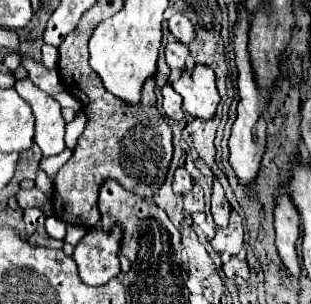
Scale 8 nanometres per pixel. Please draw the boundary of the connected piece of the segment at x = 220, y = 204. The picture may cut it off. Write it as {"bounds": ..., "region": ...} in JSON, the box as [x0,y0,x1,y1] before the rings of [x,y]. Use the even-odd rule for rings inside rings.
{"bounds":[211,178,231,226],"region":[[[217,178],[213,180],[211,212],[213,212],[213,220],[215,220],[215,224],[217,224],[217,226],[227,226],[231,206],[229,206],[229,202],[227,202],[227,198],[225,198],[225,192],[223,192],[223,186],[219,184],[219,180],[217,180]]]}

